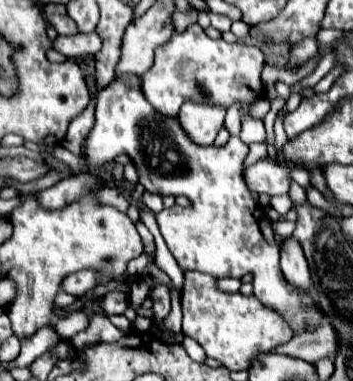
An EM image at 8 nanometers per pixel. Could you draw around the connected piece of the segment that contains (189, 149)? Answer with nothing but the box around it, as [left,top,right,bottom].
[86,77,326,333]

